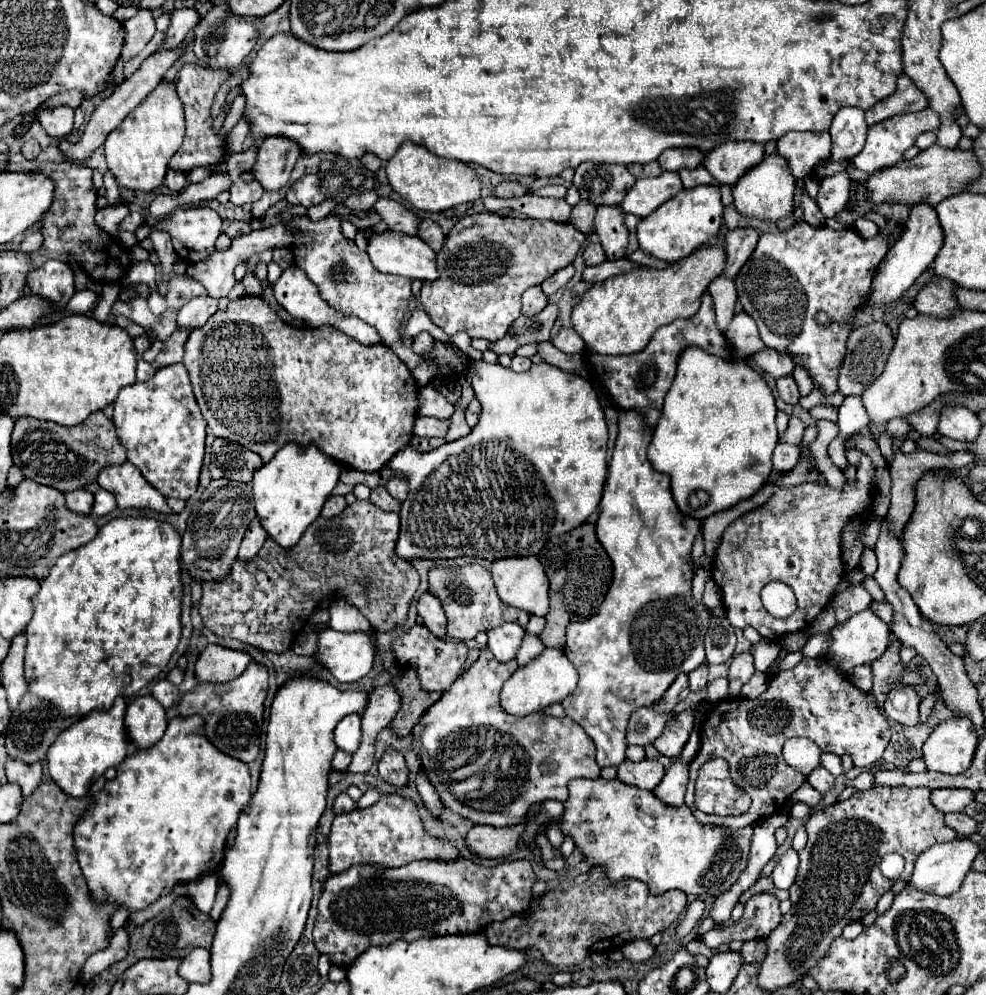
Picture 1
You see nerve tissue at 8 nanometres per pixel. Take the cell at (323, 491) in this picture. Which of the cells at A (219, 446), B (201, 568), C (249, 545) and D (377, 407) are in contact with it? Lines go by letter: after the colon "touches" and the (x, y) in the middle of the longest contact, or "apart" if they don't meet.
A: touches (255, 472)
B: touches (253, 500)
C: touches (261, 526)
D: touches (305, 446)

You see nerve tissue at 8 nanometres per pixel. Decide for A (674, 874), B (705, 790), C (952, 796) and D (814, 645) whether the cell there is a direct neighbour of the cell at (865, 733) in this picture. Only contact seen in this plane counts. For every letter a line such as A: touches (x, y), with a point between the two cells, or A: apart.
A: touches (712, 823)
B: touches (730, 780)
C: apart
D: touches (813, 657)

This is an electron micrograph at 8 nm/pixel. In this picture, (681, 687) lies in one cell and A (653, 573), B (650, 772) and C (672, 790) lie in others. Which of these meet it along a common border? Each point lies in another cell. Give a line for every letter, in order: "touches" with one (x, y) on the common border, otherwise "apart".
A: touches (667, 689)
B: apart
C: apart

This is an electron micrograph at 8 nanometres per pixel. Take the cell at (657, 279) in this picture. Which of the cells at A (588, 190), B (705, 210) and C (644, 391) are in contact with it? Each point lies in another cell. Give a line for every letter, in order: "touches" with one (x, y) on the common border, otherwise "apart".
A: apart
B: touches (689, 254)
C: touches (651, 336)

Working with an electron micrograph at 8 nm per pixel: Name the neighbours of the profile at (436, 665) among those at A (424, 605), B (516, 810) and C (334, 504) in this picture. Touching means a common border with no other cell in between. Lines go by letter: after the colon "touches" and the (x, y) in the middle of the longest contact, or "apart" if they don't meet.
A: touches (431, 631)
B: touches (453, 681)
C: apart

